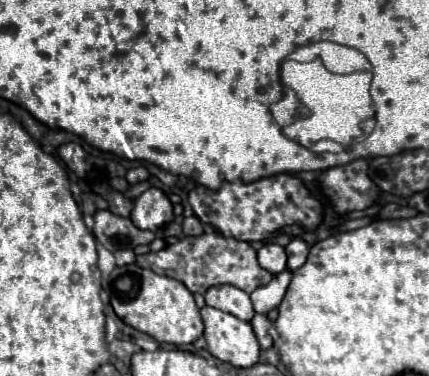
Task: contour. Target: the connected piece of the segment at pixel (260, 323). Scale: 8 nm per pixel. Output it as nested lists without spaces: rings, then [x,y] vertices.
[[[256,314],[252,320],[250,320],[254,332],[256,332],[256,338],[262,346],[262,350],[268,350],[272,346],[272,336],[270,336],[270,328],[272,328],[272,322],[268,320],[266,314]]]

